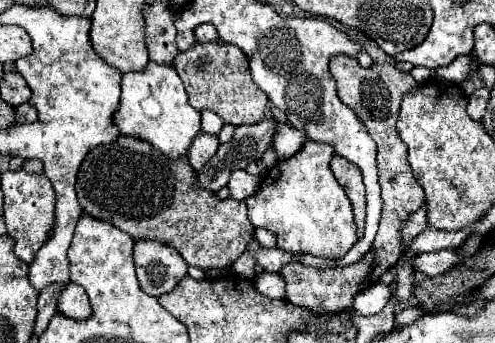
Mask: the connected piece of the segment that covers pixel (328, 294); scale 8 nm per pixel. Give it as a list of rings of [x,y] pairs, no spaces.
[[[332,57],[330,59],[330,71],[336,79],[338,97],[362,119],[366,125],[366,131],[378,145],[378,171],[380,171],[380,185],[382,185],[382,217],[380,217],[380,229],[376,233],[376,239],[372,243],[370,253],[366,253],[358,263],[342,267],[338,273],[330,273],[330,269],[312,269],[298,261],[292,261],[284,267],[282,275],[286,281],[286,297],[290,303],[310,307],[314,311],[346,311],[352,307],[352,299],[362,289],[374,285],[384,271],[388,271],[398,257],[404,251],[402,245],[402,227],[406,225],[406,217],[410,217],[414,211],[426,203],[424,189],[412,175],[412,167],[406,161],[406,143],[400,139],[396,131],[396,123],[400,117],[400,103],[406,93],[412,89],[418,89],[420,83],[414,81],[410,73],[402,73],[392,65],[374,65],[370,69],[360,67],[356,59],[350,57]]]

